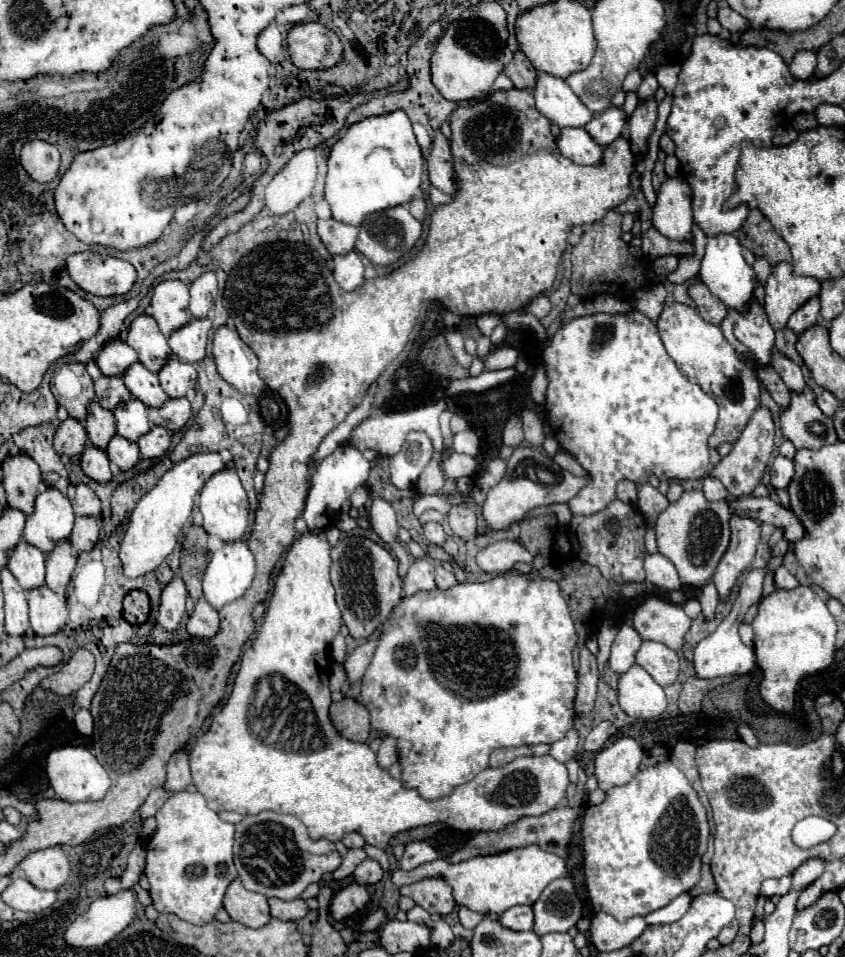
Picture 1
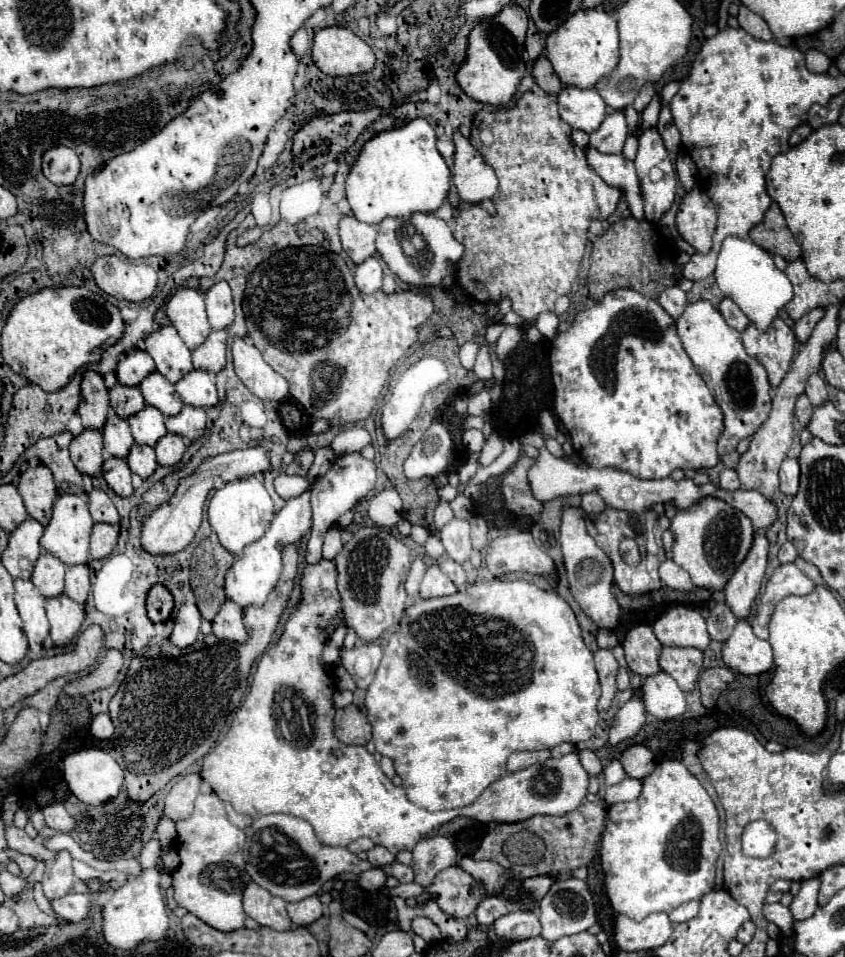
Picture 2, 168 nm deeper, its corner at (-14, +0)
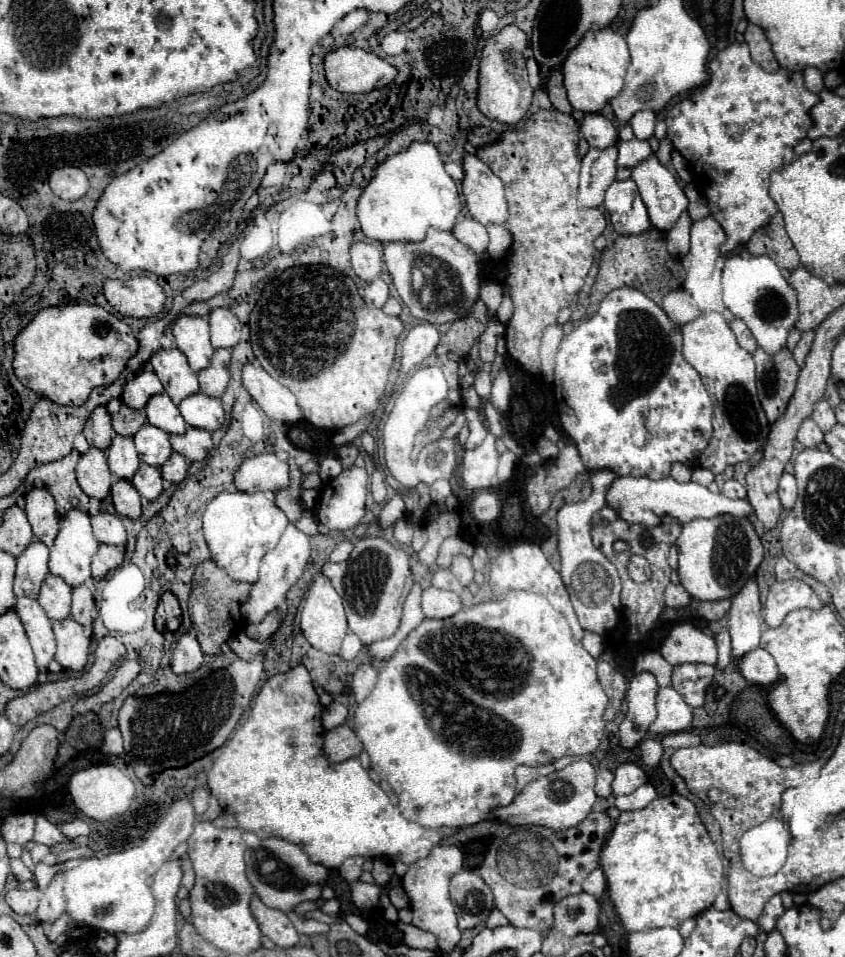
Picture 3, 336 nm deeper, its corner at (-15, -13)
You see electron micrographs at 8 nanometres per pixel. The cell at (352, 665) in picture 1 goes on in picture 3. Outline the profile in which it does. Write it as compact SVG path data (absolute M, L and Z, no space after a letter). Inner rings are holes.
M361 665L353 675L353 697L357 703L361 703L375 687L377 683L377 671L371 665Z

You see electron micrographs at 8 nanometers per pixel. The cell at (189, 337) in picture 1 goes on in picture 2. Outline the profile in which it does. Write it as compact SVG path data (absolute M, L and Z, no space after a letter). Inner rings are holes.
M212 330L210 336L192 350L194 368L220 372L226 366L226 330Z

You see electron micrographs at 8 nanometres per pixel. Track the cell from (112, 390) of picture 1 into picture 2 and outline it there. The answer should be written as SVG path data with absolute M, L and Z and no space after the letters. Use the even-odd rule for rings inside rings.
M120 382L110 390L110 406L120 418L128 418L130 414L140 412L146 402L138 386L122 386Z

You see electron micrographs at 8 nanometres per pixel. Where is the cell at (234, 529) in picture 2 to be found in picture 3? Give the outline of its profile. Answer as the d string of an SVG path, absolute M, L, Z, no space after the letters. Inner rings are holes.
M223 491L207 505L203 513L203 535L211 551L211 559L227 571L235 581L255 583L259 577L259 561L273 549L289 525L285 513L275 505L267 493Z

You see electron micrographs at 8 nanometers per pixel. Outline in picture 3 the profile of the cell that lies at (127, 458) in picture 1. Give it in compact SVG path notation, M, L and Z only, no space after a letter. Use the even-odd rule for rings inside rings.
M145 463L139 467L139 471L131 479L131 483L139 491L139 495L149 499L149 501L155 501L163 493L161 471L157 467L151 467L151 465L145 465Z

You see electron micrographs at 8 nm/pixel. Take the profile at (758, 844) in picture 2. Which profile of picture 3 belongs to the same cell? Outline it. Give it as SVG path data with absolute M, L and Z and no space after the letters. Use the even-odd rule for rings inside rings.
M777 811L741 837L743 867L757 877L775 875L785 863L789 841L789 823L783 811Z

